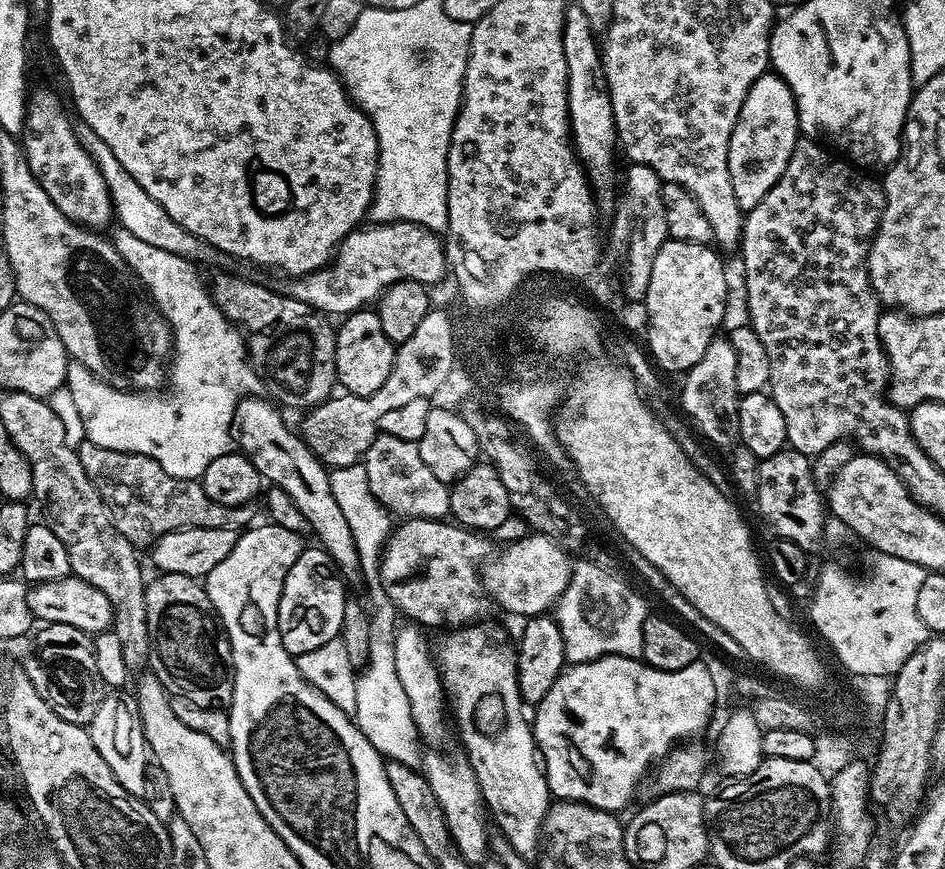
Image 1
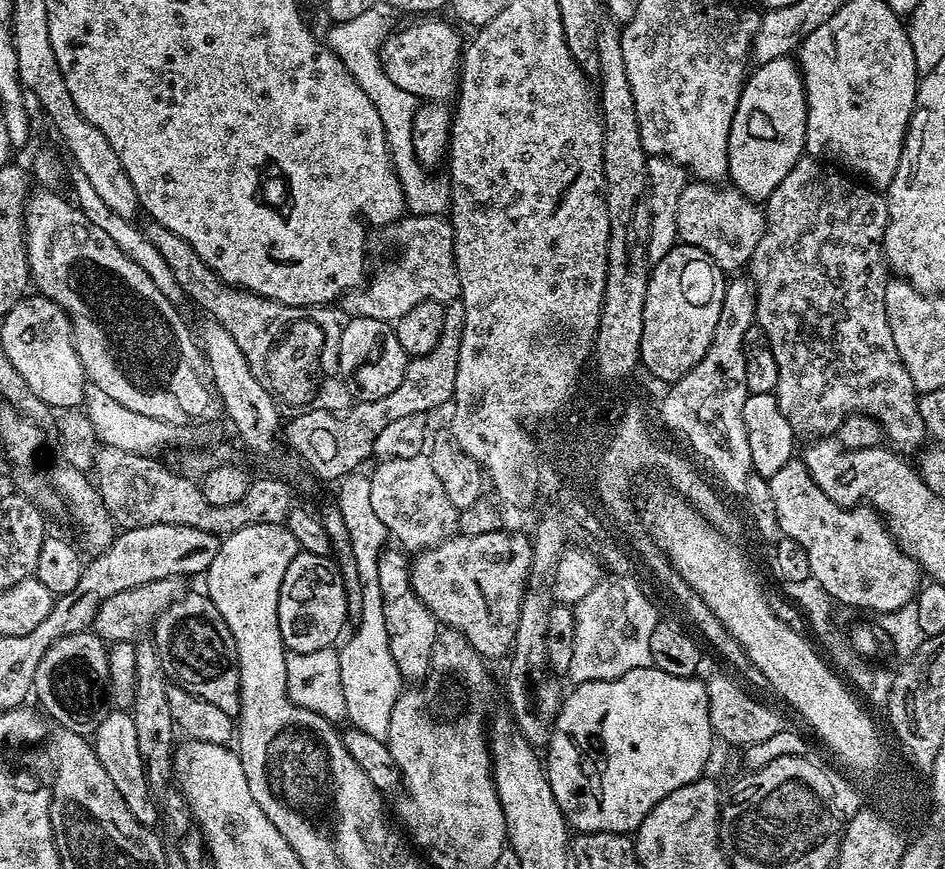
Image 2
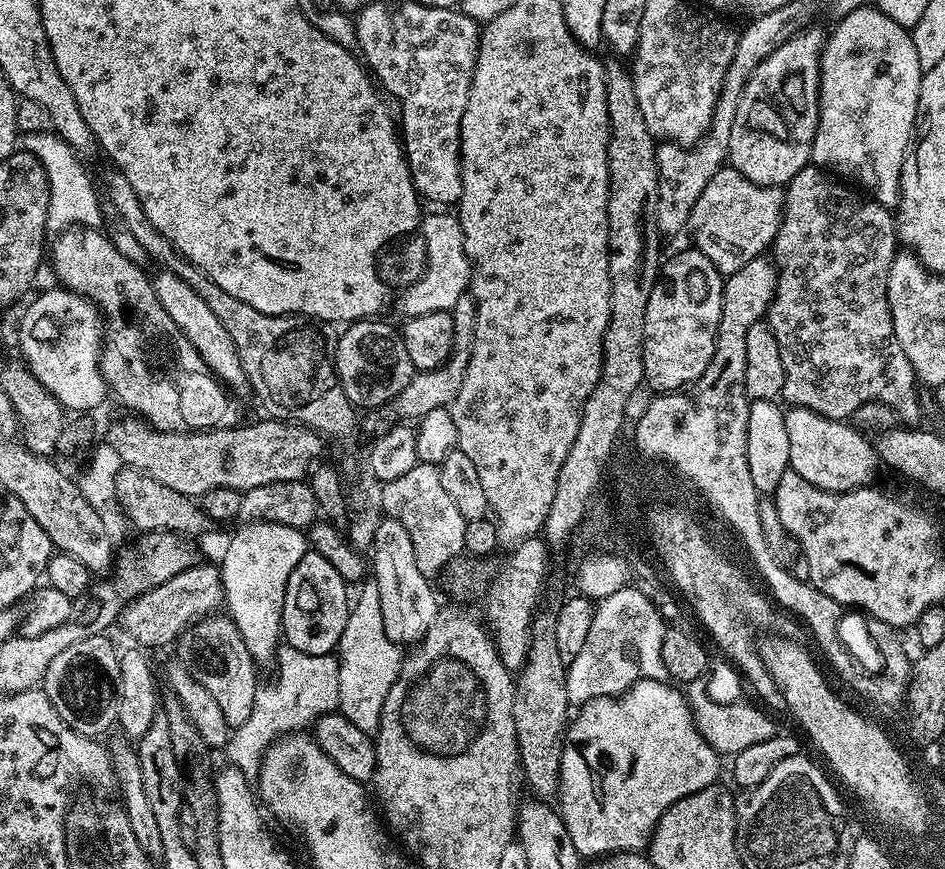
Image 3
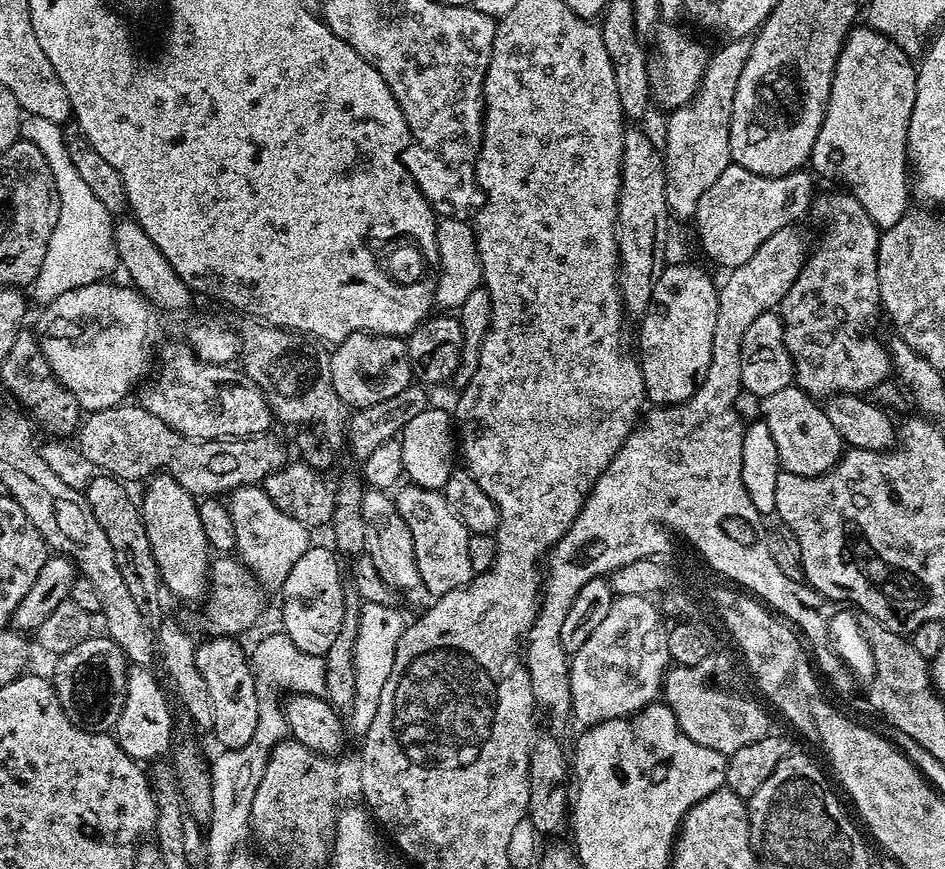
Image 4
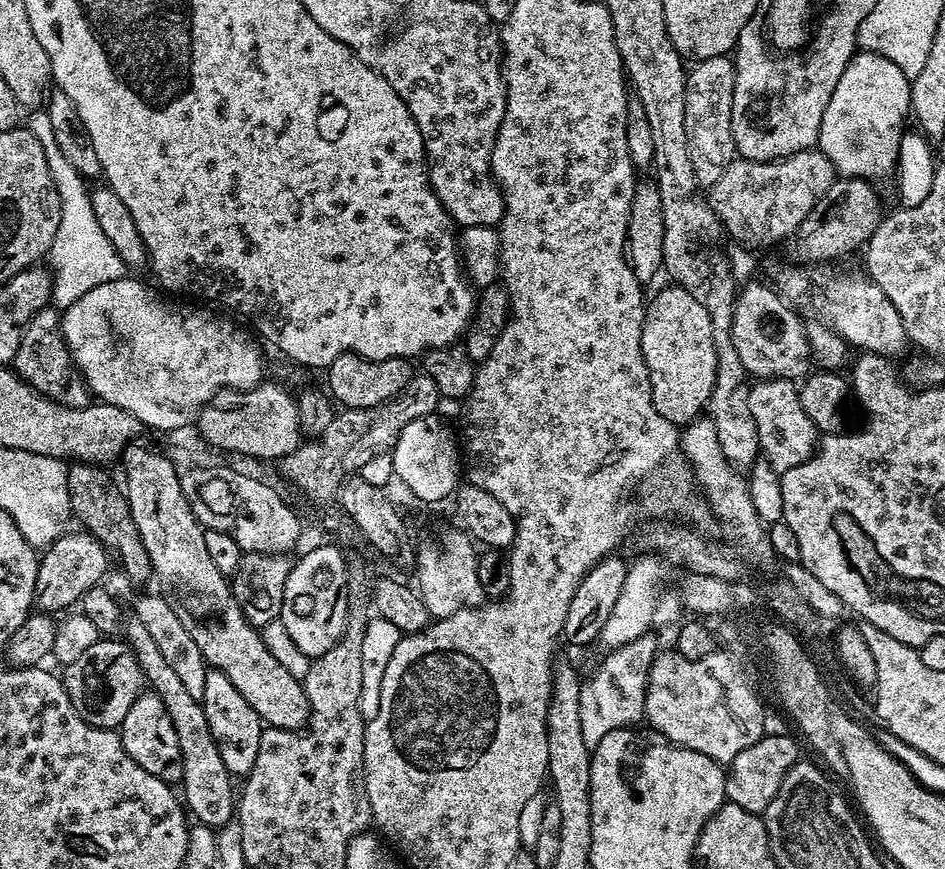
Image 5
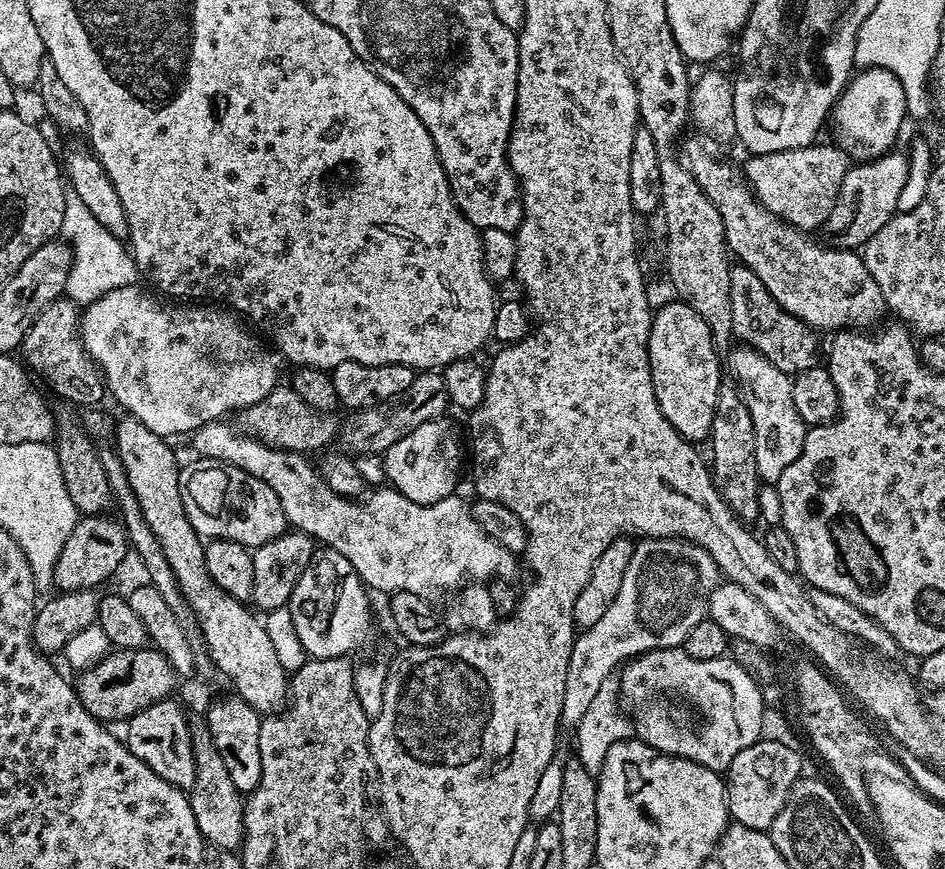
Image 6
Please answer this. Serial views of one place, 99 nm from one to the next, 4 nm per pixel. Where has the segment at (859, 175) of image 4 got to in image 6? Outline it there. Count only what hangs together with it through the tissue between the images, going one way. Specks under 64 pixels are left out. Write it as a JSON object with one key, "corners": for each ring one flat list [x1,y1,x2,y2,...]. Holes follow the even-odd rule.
{"corners":[[866,68,849,79,844,92,830,113,831,123,836,123,835,143,853,161,876,160,893,151,896,135,908,116,906,94,902,82,888,70]]}

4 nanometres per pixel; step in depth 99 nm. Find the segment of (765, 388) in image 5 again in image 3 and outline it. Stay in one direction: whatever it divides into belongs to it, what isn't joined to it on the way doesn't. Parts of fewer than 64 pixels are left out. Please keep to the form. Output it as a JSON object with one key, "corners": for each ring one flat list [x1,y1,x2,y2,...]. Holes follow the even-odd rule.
{"corners":[[789,407,784,412,786,434,790,434,790,462,791,471,802,474,806,482,818,486,827,492,849,492,851,488,862,488,873,483,878,467,878,457,871,439,867,440,865,433,851,423,842,420,831,420,809,408]]}

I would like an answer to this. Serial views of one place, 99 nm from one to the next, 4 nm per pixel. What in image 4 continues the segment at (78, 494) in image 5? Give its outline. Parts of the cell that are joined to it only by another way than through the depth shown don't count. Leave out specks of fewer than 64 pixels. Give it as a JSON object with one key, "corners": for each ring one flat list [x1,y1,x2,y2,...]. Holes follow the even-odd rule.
{"corners":[[98,474,86,486,85,500,94,512,94,518,97,519,99,526,105,531,110,546,114,549,122,578,125,579,125,585,133,596,133,601,145,625,155,634,160,632,166,619,160,598,160,592,162,593,160,571,150,548,150,540,146,535,143,513,139,505,134,504,126,488,127,485,123,481,107,474]]}

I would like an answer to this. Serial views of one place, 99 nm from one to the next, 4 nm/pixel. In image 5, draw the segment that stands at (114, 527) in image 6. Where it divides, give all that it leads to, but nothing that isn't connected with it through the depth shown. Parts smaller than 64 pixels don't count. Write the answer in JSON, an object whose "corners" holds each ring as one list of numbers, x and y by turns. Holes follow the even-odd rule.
{"corners":[[84,530,72,532,69,536,68,534,69,532,61,534,52,544,45,547,36,565,36,598,34,604,41,613,57,614,56,612,60,611,63,613,68,610,63,610,63,608,68,608,71,604,79,605,83,601,86,590,90,590,94,585,101,583,105,579,103,576,108,572,110,556,95,537]]}

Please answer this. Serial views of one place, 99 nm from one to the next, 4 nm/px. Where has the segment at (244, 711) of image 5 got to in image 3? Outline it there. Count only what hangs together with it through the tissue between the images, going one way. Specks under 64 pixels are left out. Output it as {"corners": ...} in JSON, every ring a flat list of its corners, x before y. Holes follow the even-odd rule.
{"corners":[[224,614,205,616,181,634,175,641,175,648,180,655,179,663,198,682,202,682,214,702,218,702,229,729,241,728,256,705,258,668,250,650,246,650,246,642,242,642,242,634,236,628,236,623]]}

